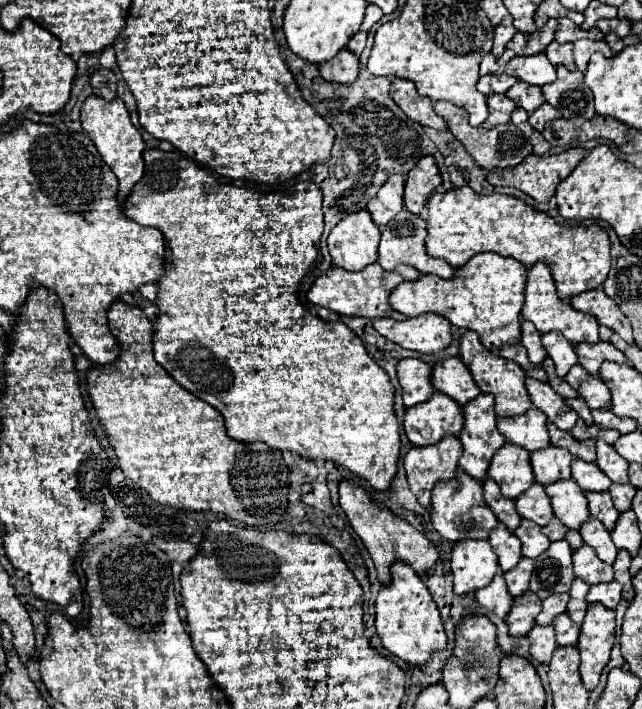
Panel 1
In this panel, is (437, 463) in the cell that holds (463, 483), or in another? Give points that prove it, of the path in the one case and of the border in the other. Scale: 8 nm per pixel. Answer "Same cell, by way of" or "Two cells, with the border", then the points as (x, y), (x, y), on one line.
Two cells, with the border (429, 508), (431, 506), (431, 493), (434, 486), (441, 481), (455, 478), (459, 469)

